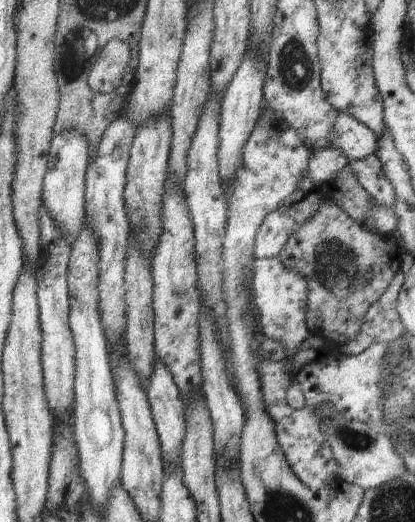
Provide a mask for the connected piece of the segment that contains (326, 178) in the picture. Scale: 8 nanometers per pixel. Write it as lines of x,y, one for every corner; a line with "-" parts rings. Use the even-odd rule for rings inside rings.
328,148
327,150
313,151
309,161
310,177
316,185
331,184
334,177
349,165
349,159
342,149

